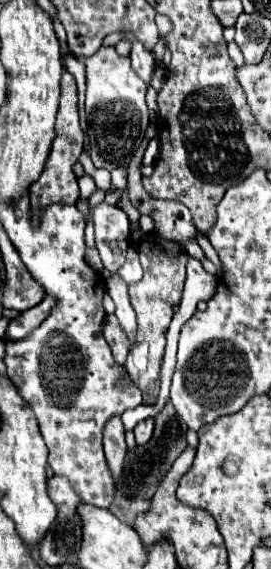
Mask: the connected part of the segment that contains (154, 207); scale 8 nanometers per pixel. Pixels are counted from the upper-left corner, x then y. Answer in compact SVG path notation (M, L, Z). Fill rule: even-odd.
M149 124L139 150L131 158L127 196L129 196L131 204L141 214L147 214L147 216L151 216L155 220L155 232L159 236L163 236L167 240L183 242L183 240L195 238L195 232L197 232L195 224L191 220L191 214L187 212L187 206L183 206L181 202L175 202L175 200L151 198L147 194L147 190L143 188L143 184L141 184L141 158L143 158L150 140L158 137L156 131L156 128Z

